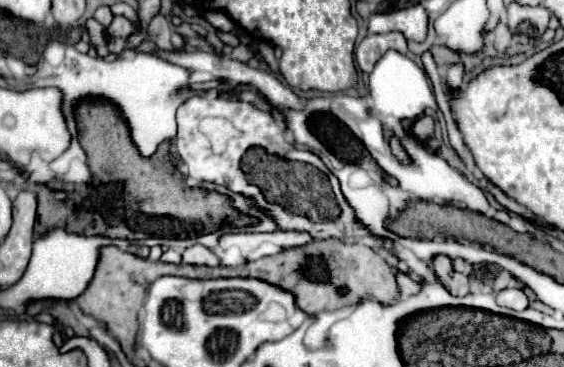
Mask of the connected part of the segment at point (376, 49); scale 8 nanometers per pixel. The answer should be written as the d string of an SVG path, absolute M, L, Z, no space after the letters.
M383 33L383 35L367 35L357 51L355 51L355 61L357 67L363 73L371 73L373 67L377 65L377 61L389 51L395 49L399 53L407 53L407 39L403 37L403 33Z

